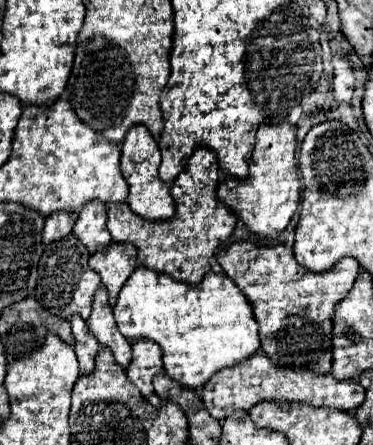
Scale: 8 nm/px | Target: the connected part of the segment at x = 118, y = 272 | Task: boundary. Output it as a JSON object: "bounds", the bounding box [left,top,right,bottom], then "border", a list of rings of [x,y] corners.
{"bounds":[89,243,137,305],"border":[[[109,243],[105,249],[97,249],[97,253],[91,255],[89,265],[101,275],[109,291],[109,303],[115,305],[121,287],[137,269],[137,247],[131,243]]]}

